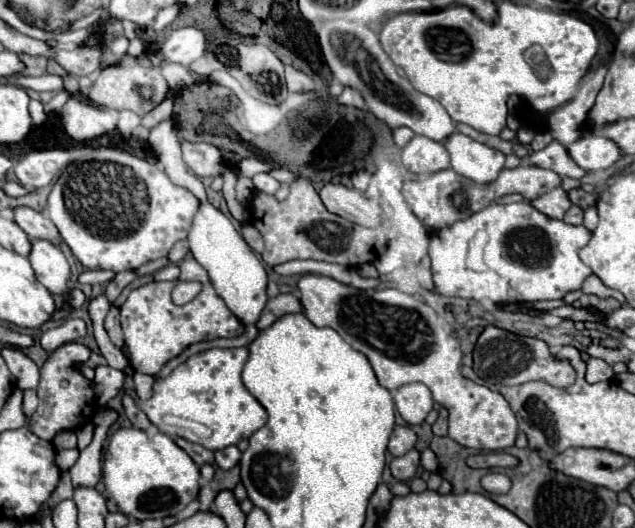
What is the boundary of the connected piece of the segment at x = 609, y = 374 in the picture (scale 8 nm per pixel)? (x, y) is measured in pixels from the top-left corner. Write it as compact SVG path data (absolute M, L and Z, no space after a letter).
M589 358L587 362L587 382L603 382L603 380L611 380L615 374L611 370L611 366L605 360L599 358Z

